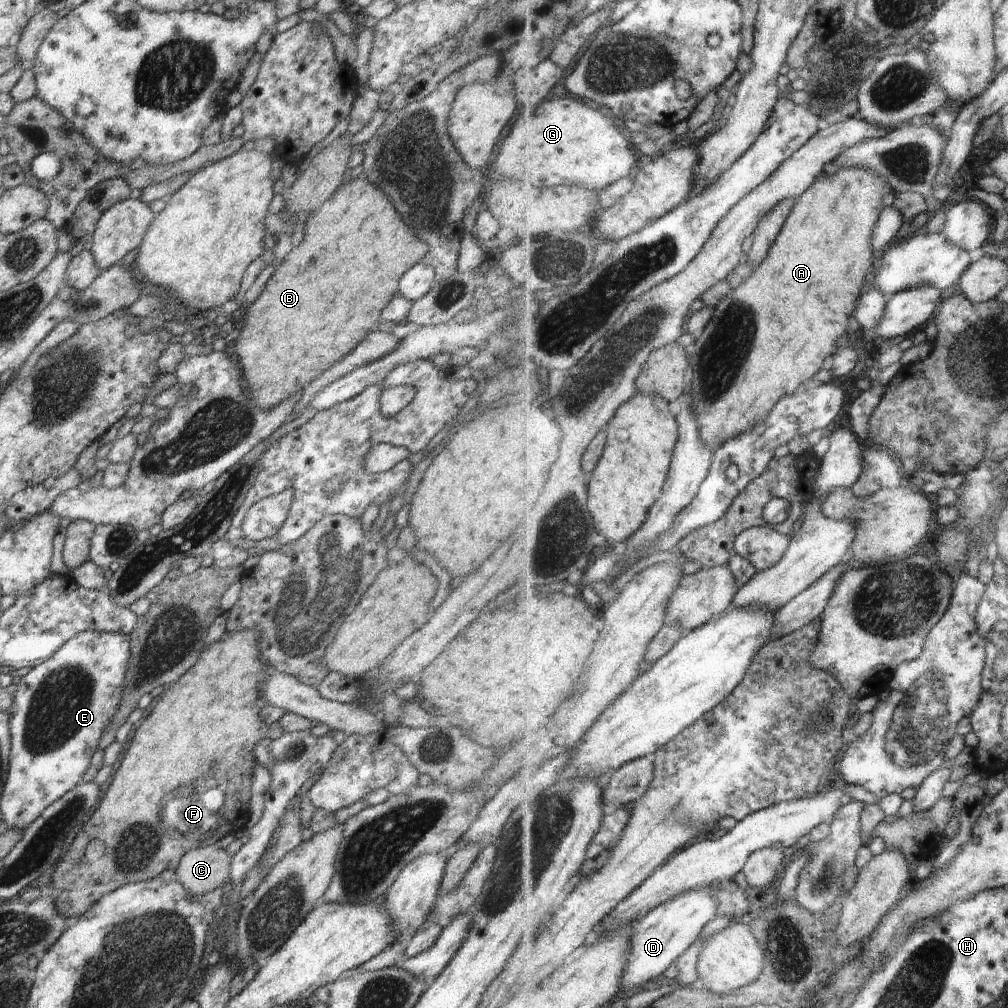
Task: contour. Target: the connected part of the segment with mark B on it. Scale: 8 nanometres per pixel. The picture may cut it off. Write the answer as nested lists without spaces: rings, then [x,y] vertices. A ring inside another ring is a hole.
[[[356,178],[356,180],[349,180],[345,186],[341,186],[334,192],[318,210],[310,213],[308,220],[306,220],[306,232],[304,232],[304,242],[302,246],[298,246],[294,252],[294,256],[286,256],[284,262],[276,268],[276,272],[272,274],[272,278],[266,283],[264,292],[256,298],[256,302],[250,306],[250,312],[248,312],[248,318],[245,320],[246,326],[240,334],[240,338],[236,341],[236,357],[241,375],[246,378],[248,382],[248,392],[251,394],[251,398],[254,404],[262,410],[270,410],[282,402],[286,402],[288,398],[292,398],[294,394],[303,392],[303,388],[312,382],[315,378],[318,378],[324,371],[334,366],[340,359],[344,358],[349,352],[352,352],[354,348],[364,340],[364,337],[370,331],[376,329],[376,323],[381,322],[381,312],[388,306],[388,303],[399,292],[400,277],[412,268],[415,264],[420,263],[428,252],[428,244],[422,242],[414,232],[412,228],[408,228],[408,224],[402,222],[402,218],[398,216],[398,212],[394,210],[392,202],[388,200],[388,196],[378,190],[374,184],[370,184],[368,180],[362,180],[362,178]]]

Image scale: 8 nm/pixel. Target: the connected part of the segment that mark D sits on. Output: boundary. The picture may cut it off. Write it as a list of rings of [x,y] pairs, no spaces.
[[[712,887],[690,890],[649,912],[634,924],[630,962],[624,972],[622,988],[630,990],[646,982],[654,982],[658,976],[662,976],[674,962],[688,952],[688,948],[702,936],[706,926],[717,916],[718,898]]]

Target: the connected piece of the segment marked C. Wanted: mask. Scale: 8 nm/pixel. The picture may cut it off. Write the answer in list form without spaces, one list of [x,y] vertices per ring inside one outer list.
[[[217,845],[188,849],[175,870],[177,881],[196,896],[212,892],[230,876],[231,860],[226,849]]]

